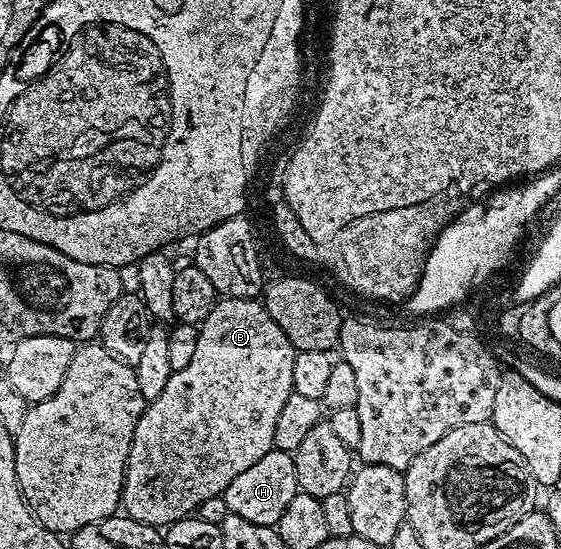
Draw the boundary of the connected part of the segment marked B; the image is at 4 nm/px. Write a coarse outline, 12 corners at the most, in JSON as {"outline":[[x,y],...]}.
{"outline":[[221,297],[145,405],[123,513],[167,528],[273,450],[294,356]]}

